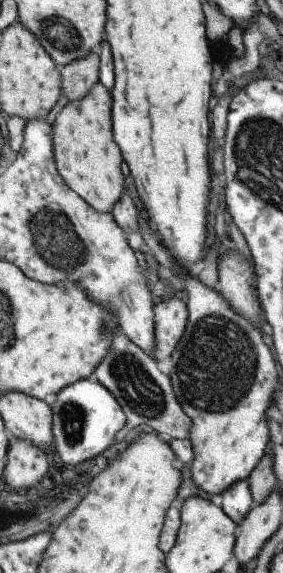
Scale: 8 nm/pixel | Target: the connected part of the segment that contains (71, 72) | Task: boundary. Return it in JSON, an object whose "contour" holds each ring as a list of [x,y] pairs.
{"contour":[[[86,55],[82,59],[76,59],[61,68],[62,93],[68,97],[68,101],[80,101],[84,99],[90,89],[98,83],[98,57]]]}

